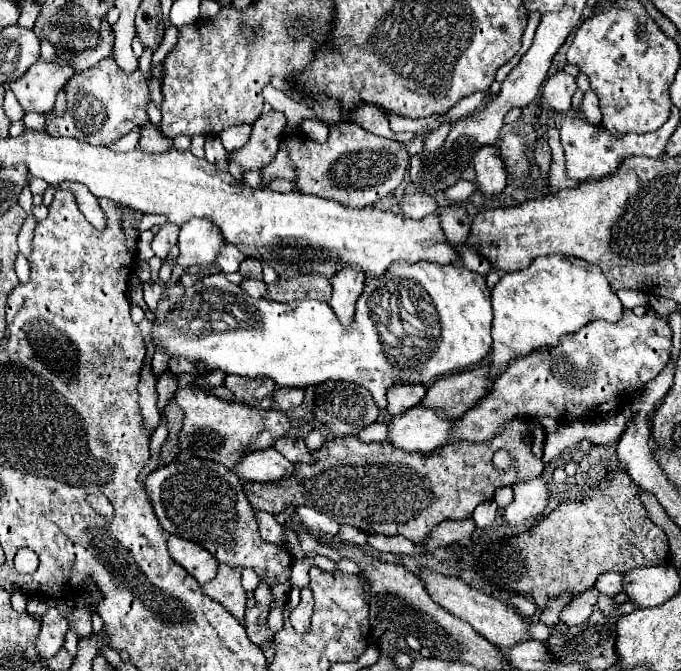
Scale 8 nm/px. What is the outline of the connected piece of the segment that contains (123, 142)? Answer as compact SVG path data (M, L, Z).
M135 126L127 135L111 144L109 148L115 152L128 152L138 146L140 127Z

